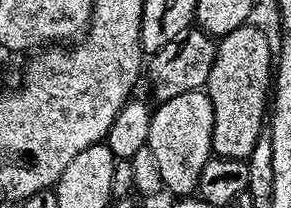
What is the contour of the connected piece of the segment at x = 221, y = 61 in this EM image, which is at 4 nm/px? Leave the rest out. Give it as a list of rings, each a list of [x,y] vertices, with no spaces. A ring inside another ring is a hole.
[[[247,22],[241,24],[236,30],[232,30],[232,34],[221,37],[217,41],[216,51],[214,53],[214,61],[212,68],[208,74],[208,82],[204,89],[207,96],[209,96],[212,106],[214,107],[214,147],[212,149],[213,155],[223,156],[224,158],[236,158],[237,160],[249,160],[252,150],[256,146],[256,142],[264,135],[264,121],[268,116],[268,101],[272,96],[272,52],[270,56],[270,40],[258,28],[253,28],[253,23]]]

